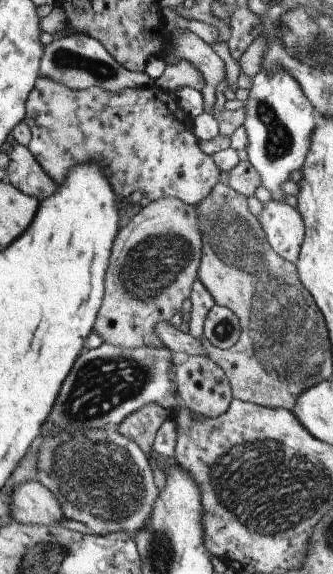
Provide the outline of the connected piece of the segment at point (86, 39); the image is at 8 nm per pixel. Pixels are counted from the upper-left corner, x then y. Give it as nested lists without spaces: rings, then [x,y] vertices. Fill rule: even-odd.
[[[74,33],[54,40],[43,47],[39,59],[39,76],[49,77],[51,81],[61,83],[67,89],[88,89],[99,87],[110,93],[119,93],[121,89],[153,87],[154,81],[144,72],[127,71],[109,56],[109,53],[93,38],[83,33]]]

